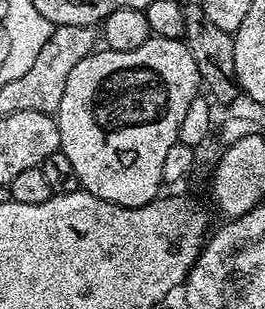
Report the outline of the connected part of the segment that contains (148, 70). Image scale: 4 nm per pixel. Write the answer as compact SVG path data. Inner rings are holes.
M150 36L149 41L143 43L143 47L135 47L135 51L111 51L102 48L100 51L90 53L79 63L75 63L75 71L71 71L71 75L67 75L67 87L63 87L63 99L59 103L55 116L59 127L59 135L61 136L60 152L65 154L70 161L80 188L107 203L115 203L132 209L143 207L149 201L157 200L163 189L161 177L167 151L170 150L172 144L178 142L179 123L183 123L183 115L187 112L187 106L191 103L191 99L199 96L201 88L201 76L195 67L195 59L191 59L191 51L184 40L181 39L163 39L162 37Z

